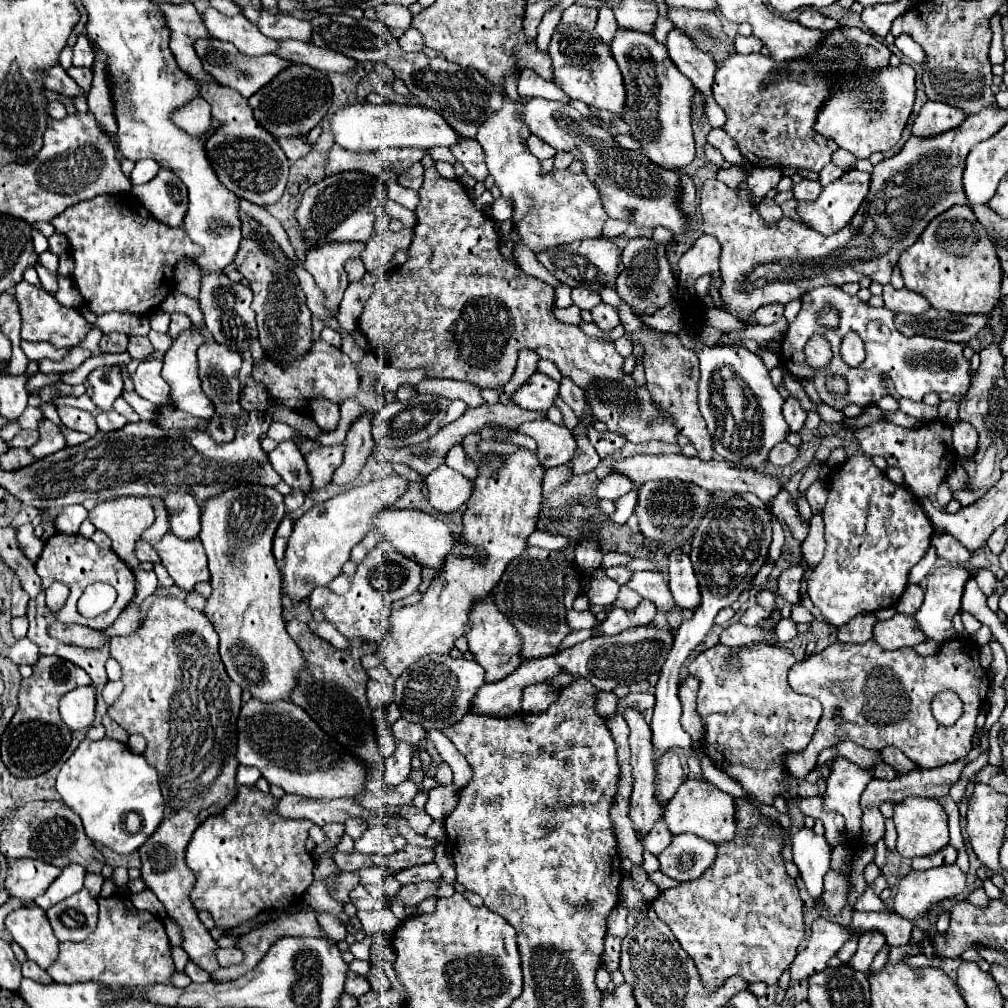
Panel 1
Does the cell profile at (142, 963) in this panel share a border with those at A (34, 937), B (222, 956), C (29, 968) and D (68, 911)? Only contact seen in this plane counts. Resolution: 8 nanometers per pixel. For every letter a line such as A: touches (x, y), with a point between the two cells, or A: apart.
A: touches (57, 956)
B: apart
C: touches (49, 975)
D: touches (92, 931)

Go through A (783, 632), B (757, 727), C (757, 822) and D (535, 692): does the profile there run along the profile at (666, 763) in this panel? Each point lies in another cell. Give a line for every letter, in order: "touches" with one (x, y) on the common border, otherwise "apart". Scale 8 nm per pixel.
A: apart
B: apart
C: apart
D: apart

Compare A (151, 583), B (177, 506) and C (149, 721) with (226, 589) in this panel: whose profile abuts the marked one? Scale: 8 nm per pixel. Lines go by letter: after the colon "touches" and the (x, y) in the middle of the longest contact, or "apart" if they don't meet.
A: apart
B: touches (200, 521)
C: touches (219, 652)

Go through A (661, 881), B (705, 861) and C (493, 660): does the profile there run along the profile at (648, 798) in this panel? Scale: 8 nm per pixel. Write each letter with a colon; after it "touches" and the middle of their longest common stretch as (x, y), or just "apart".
A: apart
B: apart
C: apart

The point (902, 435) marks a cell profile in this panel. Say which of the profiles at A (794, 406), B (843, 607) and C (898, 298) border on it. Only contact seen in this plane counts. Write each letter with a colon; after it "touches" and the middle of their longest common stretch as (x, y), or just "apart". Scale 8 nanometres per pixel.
A: apart
B: touches (910, 490)
C: apart

